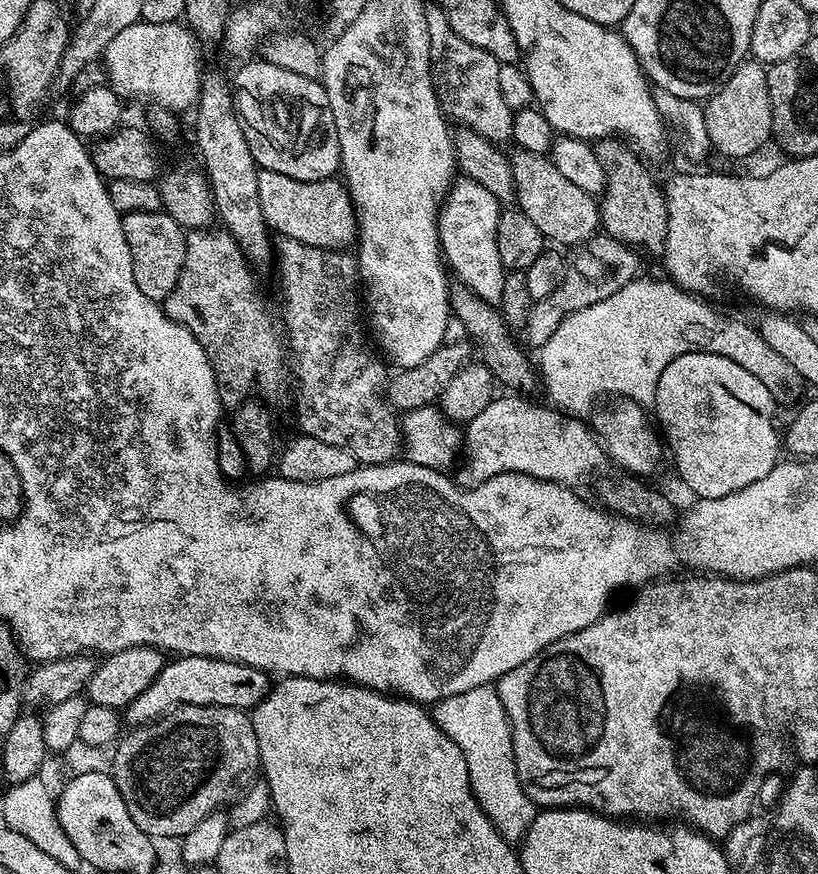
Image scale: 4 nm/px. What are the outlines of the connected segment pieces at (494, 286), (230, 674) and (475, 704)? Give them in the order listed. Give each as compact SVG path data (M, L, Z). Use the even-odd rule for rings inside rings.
M460 178L449 187L444 203L440 205L440 215L436 217L440 251L451 275L456 275L459 283L465 284L471 292L478 294L478 298L493 306L499 305L502 298L502 282L506 275L496 237L501 211L501 201L496 200L486 186Z
M176 656L165 663L164 669L130 702L126 709L129 725L151 724L182 704L194 706L226 706L251 710L261 704L270 691L269 673L254 666L233 660L219 660L209 656ZM128 715L128 716L127 716Z
M483 684L474 690L442 698L431 705L430 711L432 720L440 727L442 734L446 734L446 738L450 738L450 742L454 742L454 746L462 750L472 797L491 818L500 837L513 846L519 845L534 822L538 808L532 803L526 790L522 790L522 782L518 782L512 731L495 687Z

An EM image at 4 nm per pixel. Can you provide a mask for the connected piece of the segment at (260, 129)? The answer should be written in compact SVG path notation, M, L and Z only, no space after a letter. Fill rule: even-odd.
M263 58L251 60L244 62L249 64L242 65L230 83L242 134L246 134L257 165L295 180L333 179L341 171L340 147L323 83L269 64Z

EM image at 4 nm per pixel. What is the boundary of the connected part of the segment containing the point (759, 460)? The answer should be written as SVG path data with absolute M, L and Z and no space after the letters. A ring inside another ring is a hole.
M687 352L674 358L674 362L670 362L666 370L662 370L662 378L658 378L654 405L656 416L660 419L659 431L667 447L668 444L672 447L672 460L676 463L676 472L680 475L681 482L693 492L693 497L701 500L713 500L726 494L734 494L734 490L742 490L742 486L750 486L750 482L766 478L766 474L774 470L782 456L781 437L772 436L773 401L751 400L750 397L744 396L746 374L743 370L735 366L716 368L716 364L717 357L711 354ZM747 428L752 428L756 436L744 436Z

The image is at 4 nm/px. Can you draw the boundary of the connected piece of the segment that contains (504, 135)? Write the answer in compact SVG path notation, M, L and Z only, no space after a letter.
M429 7L426 11L426 26L430 34L430 62L432 63L432 84L436 88L436 96L440 99L440 107L449 117L457 120L457 125L477 132L483 140L501 142L508 140L512 134L513 109L506 106L502 98L502 90L498 87L498 70L501 61L495 60L484 48L475 48L468 44L450 26L446 14L441 8Z

